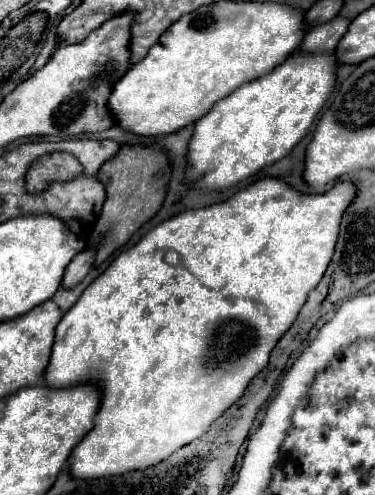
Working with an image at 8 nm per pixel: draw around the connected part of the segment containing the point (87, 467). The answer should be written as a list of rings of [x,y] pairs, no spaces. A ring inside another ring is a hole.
[[[261,177],[253,183],[249,183],[245,189],[239,189],[229,199],[195,209],[195,211],[183,211],[157,227],[153,227],[147,235],[143,235],[133,247],[121,251],[115,261],[81,293],[77,303],[63,315],[57,333],[55,333],[55,345],[51,363],[45,373],[45,381],[51,387],[69,387],[85,381],[97,381],[103,389],[103,401],[101,409],[95,417],[95,427],[83,437],[83,441],[73,449],[69,457],[69,469],[77,479],[83,477],[107,477],[107,475],[121,475],[123,471],[133,471],[139,467],[151,467],[151,463],[159,463],[167,459],[173,451],[179,447],[191,443],[207,427],[227,409],[231,407],[245,391],[249,381],[269,363],[269,353],[279,341],[279,337],[293,325],[299,309],[307,301],[307,295],[311,289],[317,287],[321,281],[325,269],[329,267],[329,261],[335,253],[339,227],[341,227],[341,215],[345,213],[347,205],[353,203],[357,195],[357,185],[351,181],[339,181],[329,191],[319,195],[305,195],[293,189],[289,183],[285,183],[279,177]]]

